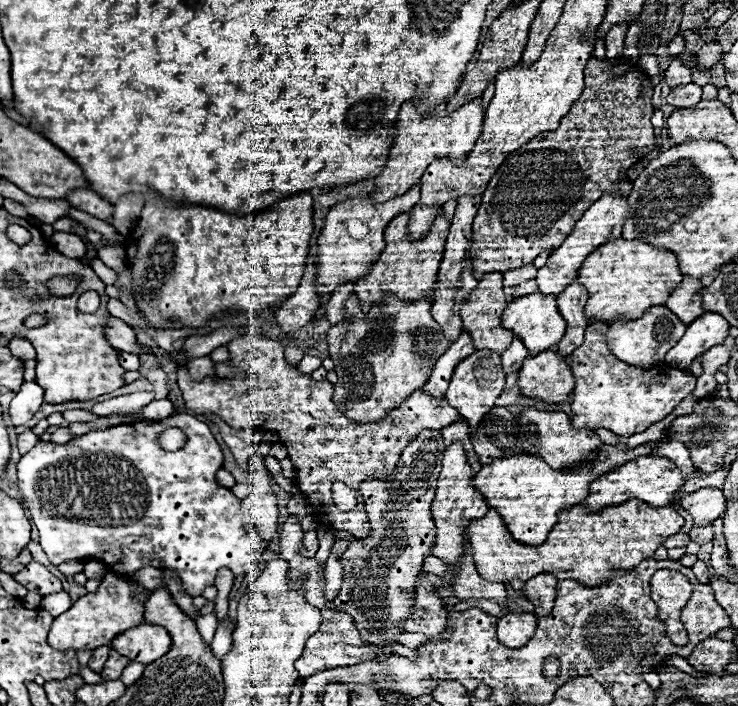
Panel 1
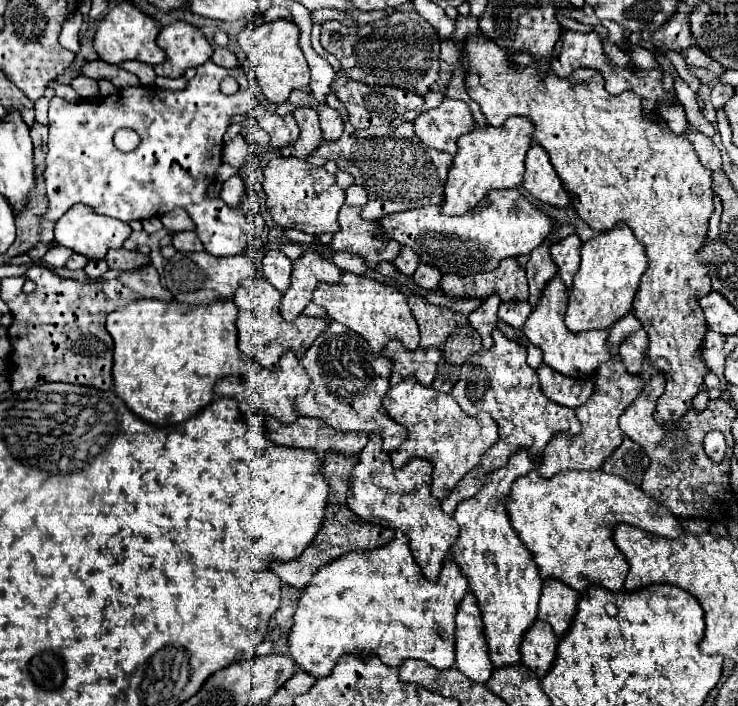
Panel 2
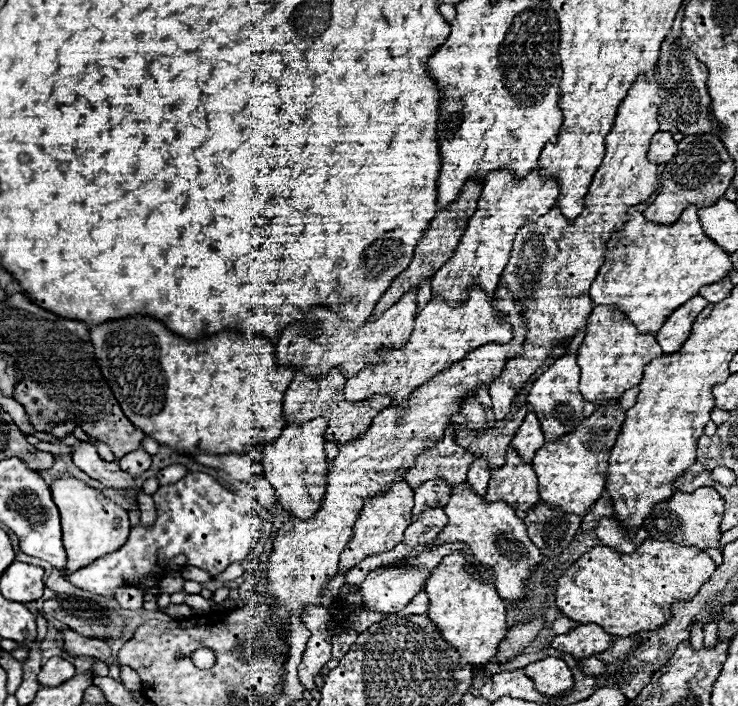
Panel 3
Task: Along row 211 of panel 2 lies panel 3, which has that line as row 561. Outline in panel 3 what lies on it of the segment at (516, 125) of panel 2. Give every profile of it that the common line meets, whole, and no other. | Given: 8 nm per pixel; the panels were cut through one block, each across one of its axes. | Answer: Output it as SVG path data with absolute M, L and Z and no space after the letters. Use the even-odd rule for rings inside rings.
M464 552L446 556L426 580L426 594L430 598L428 616L440 628L444 640L460 654L460 664L486 666L494 658L500 640L506 636L506 602L498 596L492 580L480 578L482 574L466 560Z

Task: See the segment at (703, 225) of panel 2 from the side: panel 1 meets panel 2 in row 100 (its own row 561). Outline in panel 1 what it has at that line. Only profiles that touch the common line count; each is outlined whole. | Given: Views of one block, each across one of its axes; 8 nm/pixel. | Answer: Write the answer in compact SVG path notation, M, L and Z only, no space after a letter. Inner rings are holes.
M628 500L626 504L610 506L604 512L588 514L580 504L558 514L558 524L550 530L546 544L524 546L516 544L508 534L500 514L488 510L480 520L474 520L468 528L468 540L472 546L472 556L476 560L480 576L484 580L496 580L506 584L510 580L530 580L542 572L554 574L558 580L576 580L586 588L596 588L616 572L632 572L640 560L654 556L654 552L664 546L664 542L678 534L684 526L684 518L672 508L650 508L640 500Z

